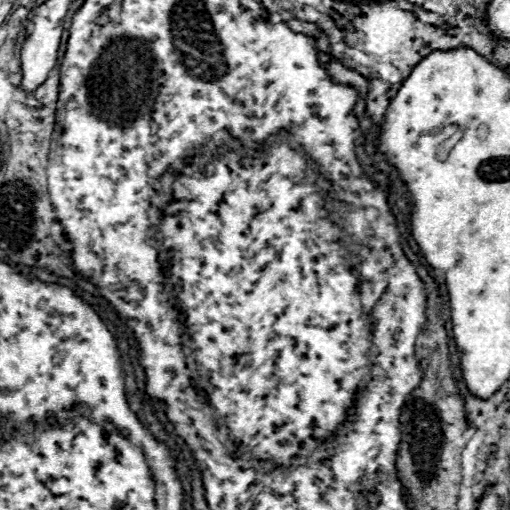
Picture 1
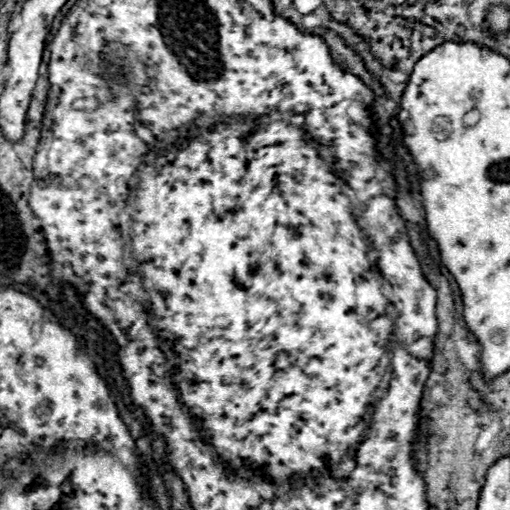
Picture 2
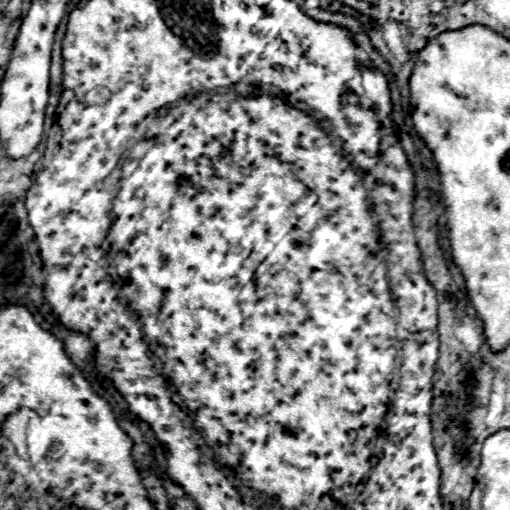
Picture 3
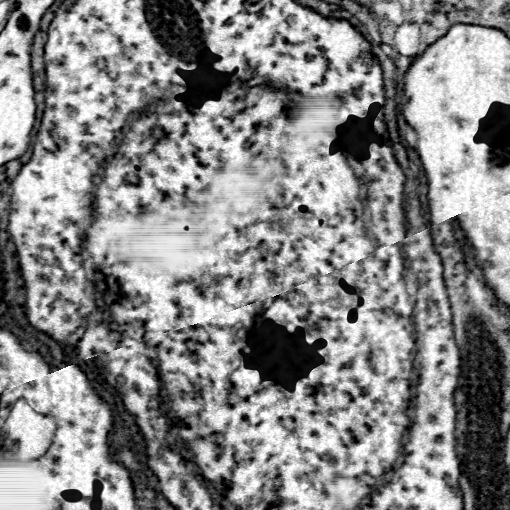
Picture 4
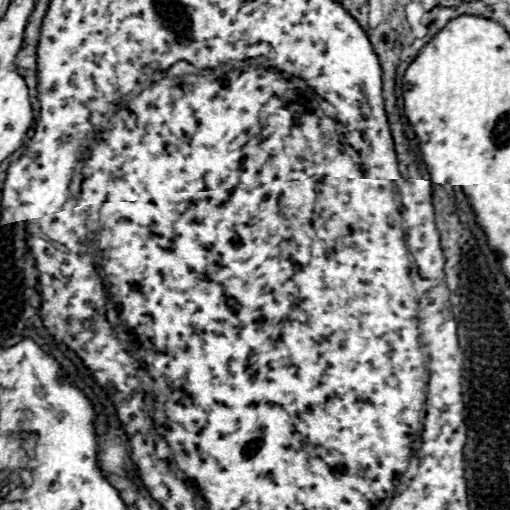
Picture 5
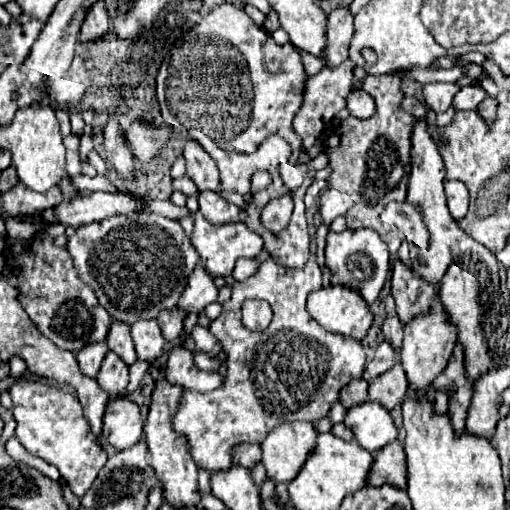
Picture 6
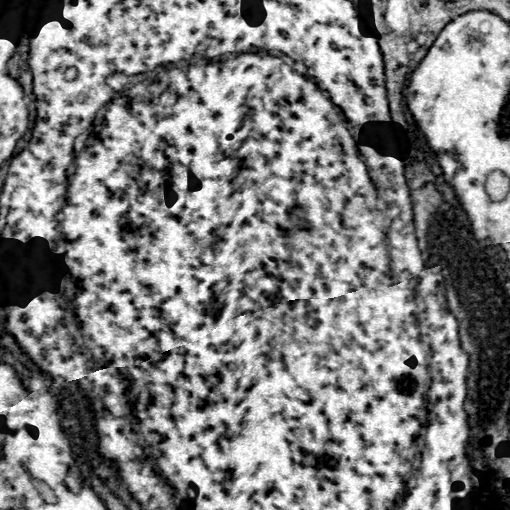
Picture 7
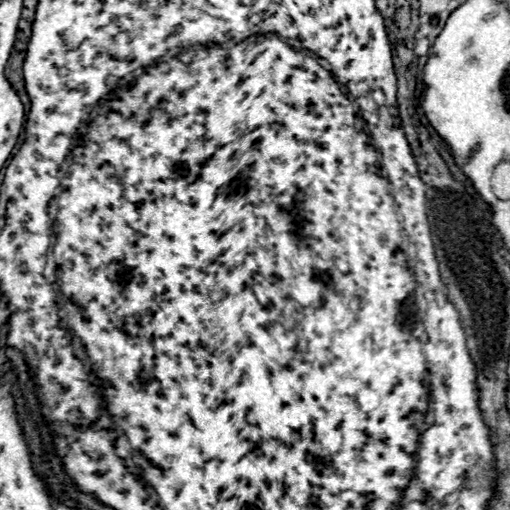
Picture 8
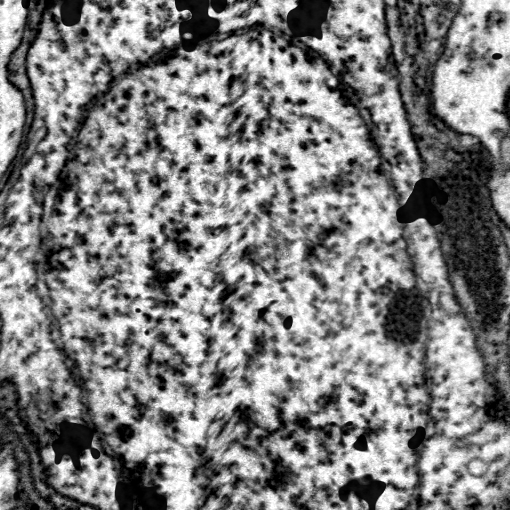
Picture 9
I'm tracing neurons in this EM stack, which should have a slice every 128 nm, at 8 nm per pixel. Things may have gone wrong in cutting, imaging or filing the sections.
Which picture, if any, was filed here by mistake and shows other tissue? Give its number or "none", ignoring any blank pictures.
6

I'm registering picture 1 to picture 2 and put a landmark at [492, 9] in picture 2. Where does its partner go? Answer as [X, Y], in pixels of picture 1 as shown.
[501, 5]

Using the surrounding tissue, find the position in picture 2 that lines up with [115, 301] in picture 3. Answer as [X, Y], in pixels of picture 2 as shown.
[115, 303]

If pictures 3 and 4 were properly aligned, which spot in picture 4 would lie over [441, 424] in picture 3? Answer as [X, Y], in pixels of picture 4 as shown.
[456, 425]

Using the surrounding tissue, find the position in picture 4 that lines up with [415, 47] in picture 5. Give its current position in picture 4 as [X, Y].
[417, 51]

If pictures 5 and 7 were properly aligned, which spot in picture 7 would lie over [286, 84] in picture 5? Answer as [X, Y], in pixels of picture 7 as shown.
[290, 86]

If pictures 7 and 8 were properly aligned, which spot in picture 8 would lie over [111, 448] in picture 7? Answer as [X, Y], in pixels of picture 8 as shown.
[101, 452]

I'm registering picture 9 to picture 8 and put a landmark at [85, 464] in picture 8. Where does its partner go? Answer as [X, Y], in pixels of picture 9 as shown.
[87, 463]

